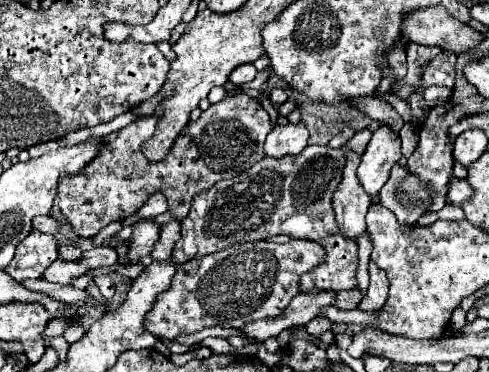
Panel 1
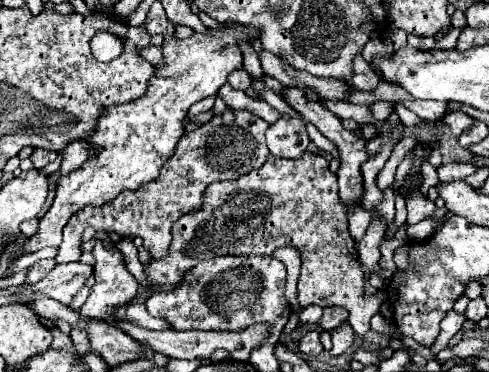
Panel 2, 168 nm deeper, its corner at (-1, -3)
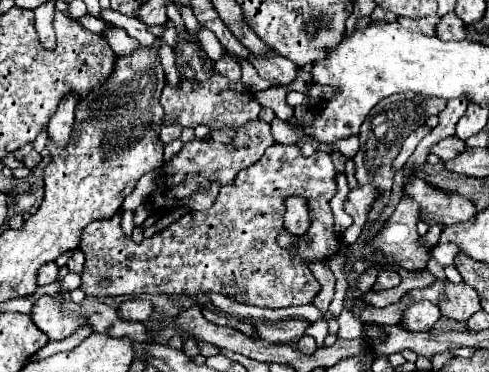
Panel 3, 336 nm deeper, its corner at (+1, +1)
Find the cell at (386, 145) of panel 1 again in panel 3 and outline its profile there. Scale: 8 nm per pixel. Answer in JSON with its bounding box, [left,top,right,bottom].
[394,126,430,172]

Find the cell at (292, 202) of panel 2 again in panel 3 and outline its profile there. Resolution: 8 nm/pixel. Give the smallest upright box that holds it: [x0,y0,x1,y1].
[80,144,340,308]

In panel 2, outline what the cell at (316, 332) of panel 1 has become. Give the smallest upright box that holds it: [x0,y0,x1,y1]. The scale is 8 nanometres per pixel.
[300,330,322,356]

